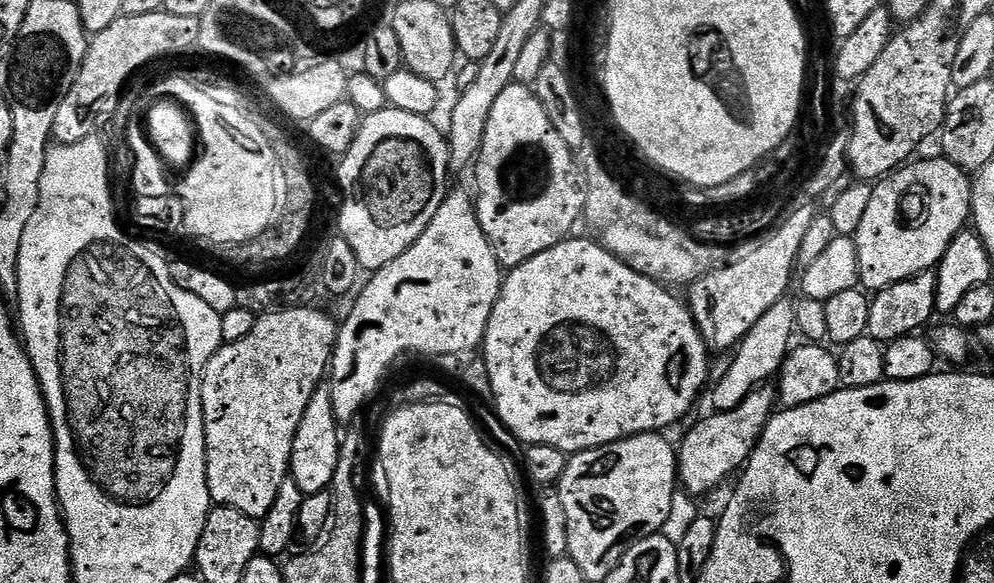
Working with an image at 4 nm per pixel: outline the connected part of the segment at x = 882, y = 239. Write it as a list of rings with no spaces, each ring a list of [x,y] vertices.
[[[945,158],[919,160],[889,172],[873,187],[870,207],[856,231],[860,284],[869,293],[933,271],[955,236],[965,231],[969,223],[972,215],[969,173]]]

